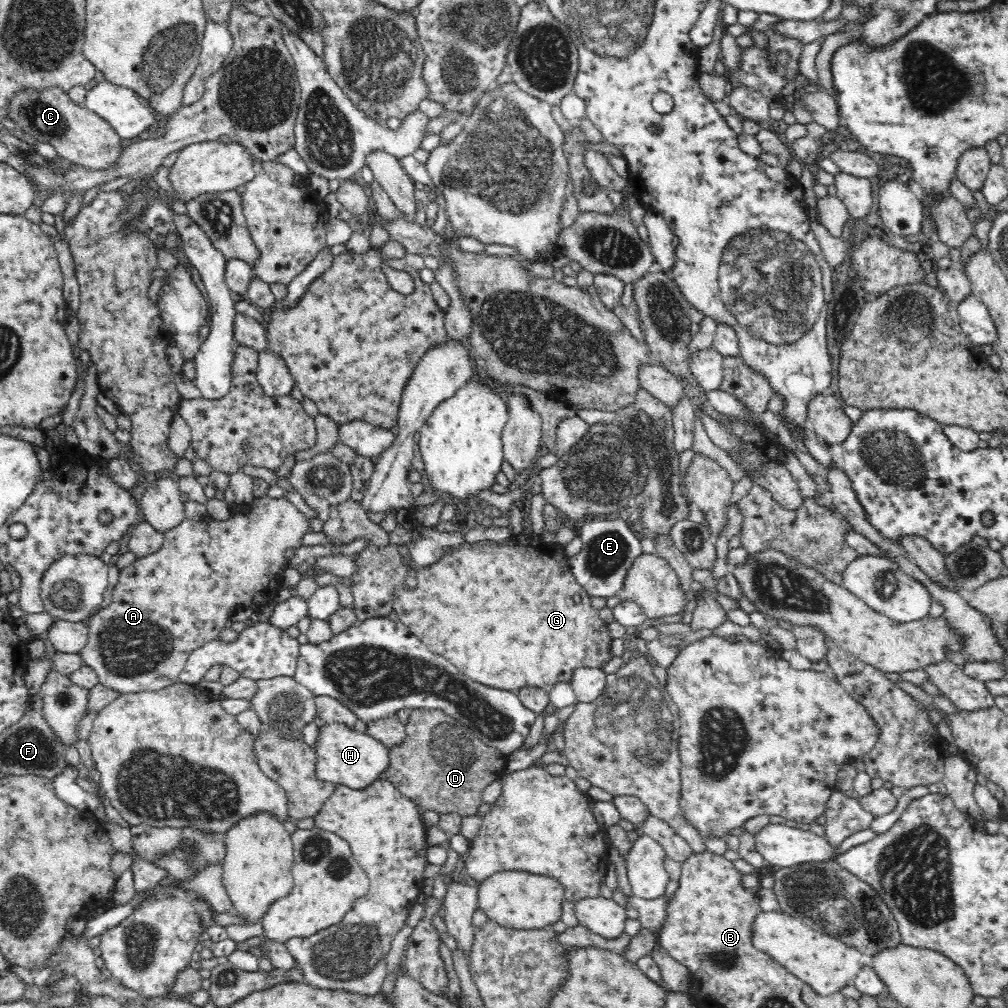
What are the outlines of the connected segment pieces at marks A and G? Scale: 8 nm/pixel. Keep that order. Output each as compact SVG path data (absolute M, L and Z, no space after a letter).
M267 496L261 499L254 498L252 505L237 506L234 508L232 510L232 516L227 521L216 521L209 518L202 520L202 522L194 522L186 518L184 522L180 522L180 526L176 526L176 528L172 528L170 532L163 534L163 546L156 554L150 554L146 556L146 558L140 558L140 560L136 559L133 564L119 571L118 583L112 591L112 603L106 608L98 608L86 620L88 633L87 643L79 652L85 666L89 666L96 672L100 685L124 694L156 692L167 686L176 684L176 682L179 682L180 673L190 654L197 648L204 646L207 642L218 639L220 630L229 625L230 612L234 610L234 606L246 604L246 607L252 608L252 604L262 605L277 595L282 588L282 583L278 578L280 578L280 574L282 574L282 566L287 566L288 562L284 557L284 550L286 550L286 548L300 548L304 536L310 532L310 518L306 518L286 497L271 498Z
M514 534L514 538L510 537L507 541L481 540L472 544L462 542L457 546L451 547L448 550L448 554L444 554L444 558L440 558L436 564L432 564L428 568L417 567L414 572L419 582L417 589L415 591L403 588L396 590L393 610L396 611L397 620L404 623L404 626L407 626L410 632L416 635L432 654L445 658L464 676L471 678L474 682L488 688L505 690L506 692L516 693L522 688L532 687L539 688L549 694L558 682L570 684L574 670L578 670L578 668L603 670L604 664L608 664L613 657L611 651L613 639L608 631L608 623L600 619L599 610L590 603L591 596L576 581L566 555L567 552L562 546L544 542L541 535L534 534L529 536Z

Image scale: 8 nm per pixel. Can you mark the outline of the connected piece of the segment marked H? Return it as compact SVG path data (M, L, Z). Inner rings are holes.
M328 724L320 729L315 754L317 755L317 778L323 782L332 782L336 786L346 786L351 790L367 790L382 779L390 767L390 749L368 734L360 734L340 724Z

